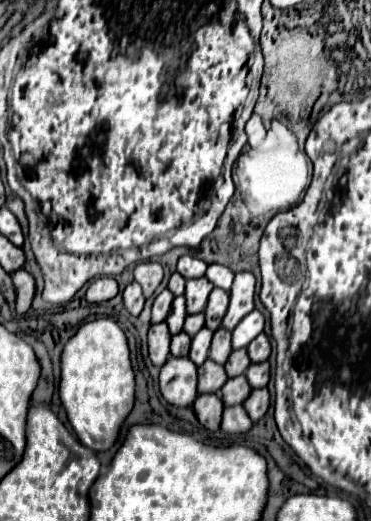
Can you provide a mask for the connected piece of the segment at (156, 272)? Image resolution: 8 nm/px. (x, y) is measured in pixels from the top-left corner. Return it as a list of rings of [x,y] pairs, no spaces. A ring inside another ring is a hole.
[[[139,262],[135,268],[135,280],[141,284],[145,298],[149,298],[163,280],[163,268],[159,262]]]

